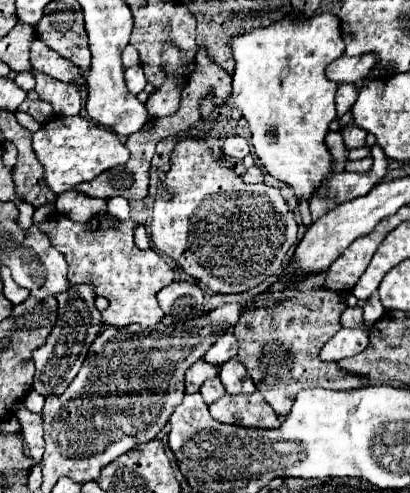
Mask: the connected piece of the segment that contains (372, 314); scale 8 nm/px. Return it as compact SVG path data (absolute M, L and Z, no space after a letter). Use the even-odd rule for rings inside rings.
M370 296L368 302L364 304L364 322L366 322L366 326L372 326L382 314L384 314L384 306L380 304L380 298Z

